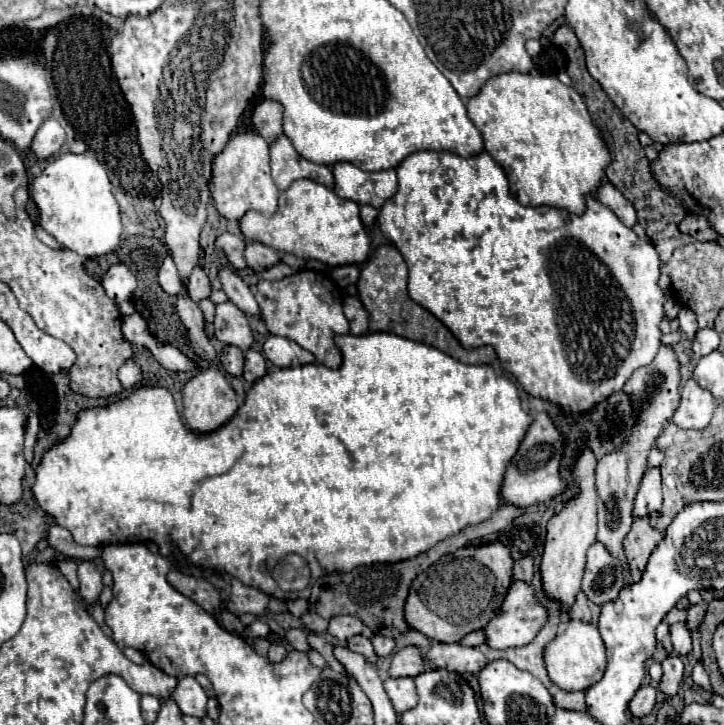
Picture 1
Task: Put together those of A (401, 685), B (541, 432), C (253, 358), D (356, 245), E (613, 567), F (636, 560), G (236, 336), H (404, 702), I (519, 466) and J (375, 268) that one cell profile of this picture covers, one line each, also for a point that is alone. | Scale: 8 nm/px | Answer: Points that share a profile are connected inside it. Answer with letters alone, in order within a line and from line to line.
A H
B I
C
D
E
F
G
J

